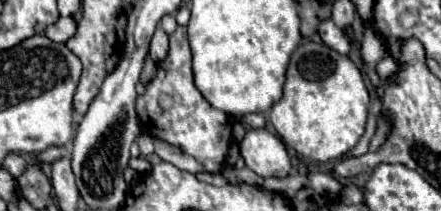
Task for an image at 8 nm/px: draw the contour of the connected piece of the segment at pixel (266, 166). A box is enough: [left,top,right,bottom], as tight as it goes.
[239,128,291,178]

